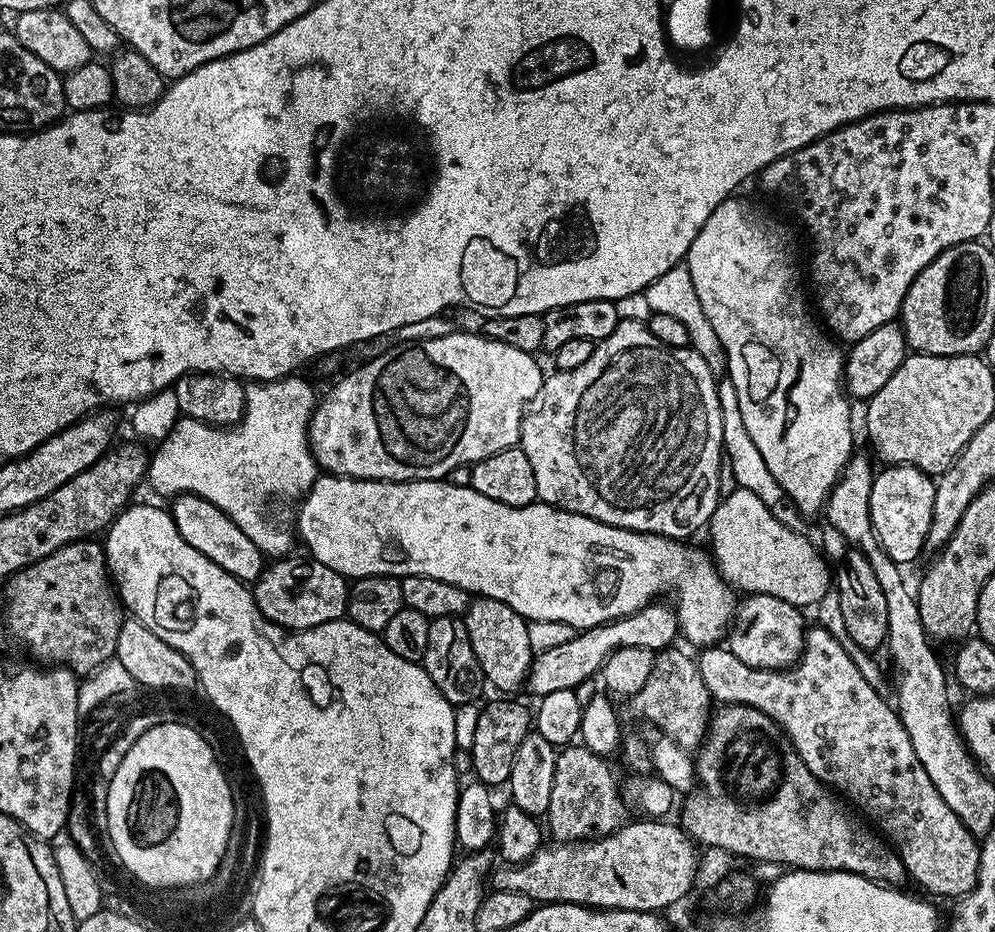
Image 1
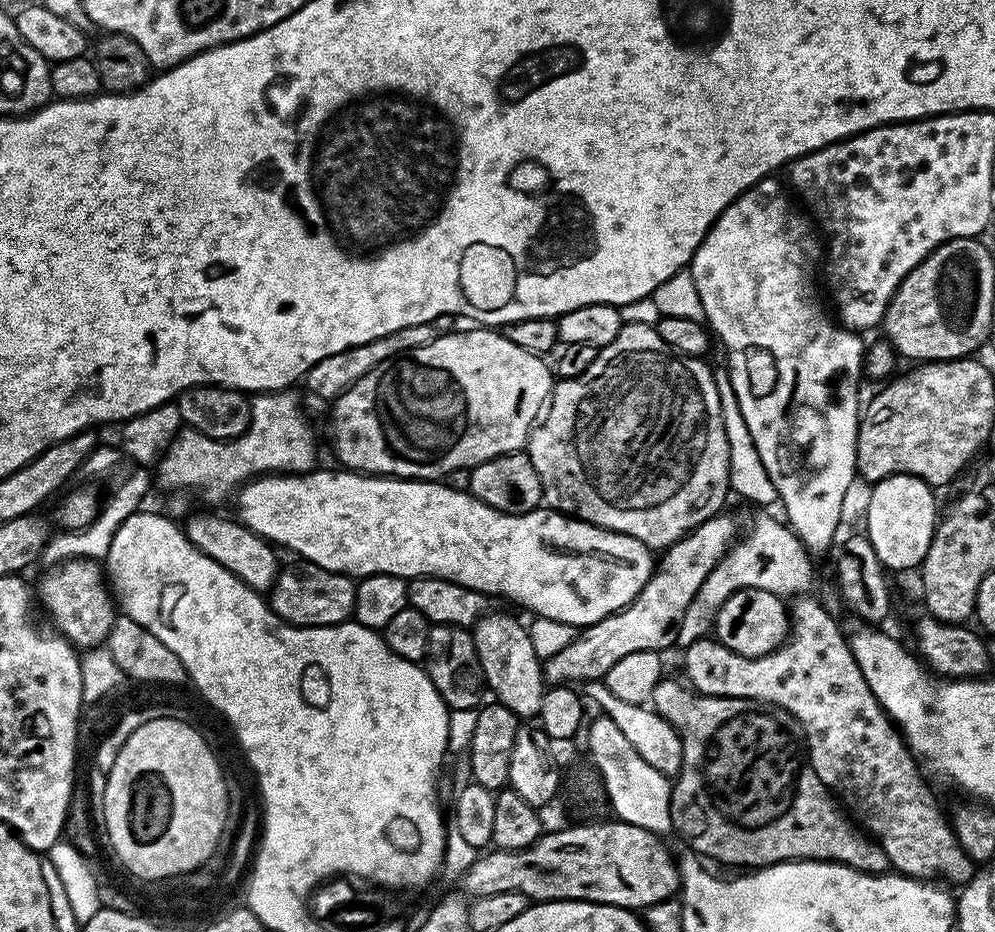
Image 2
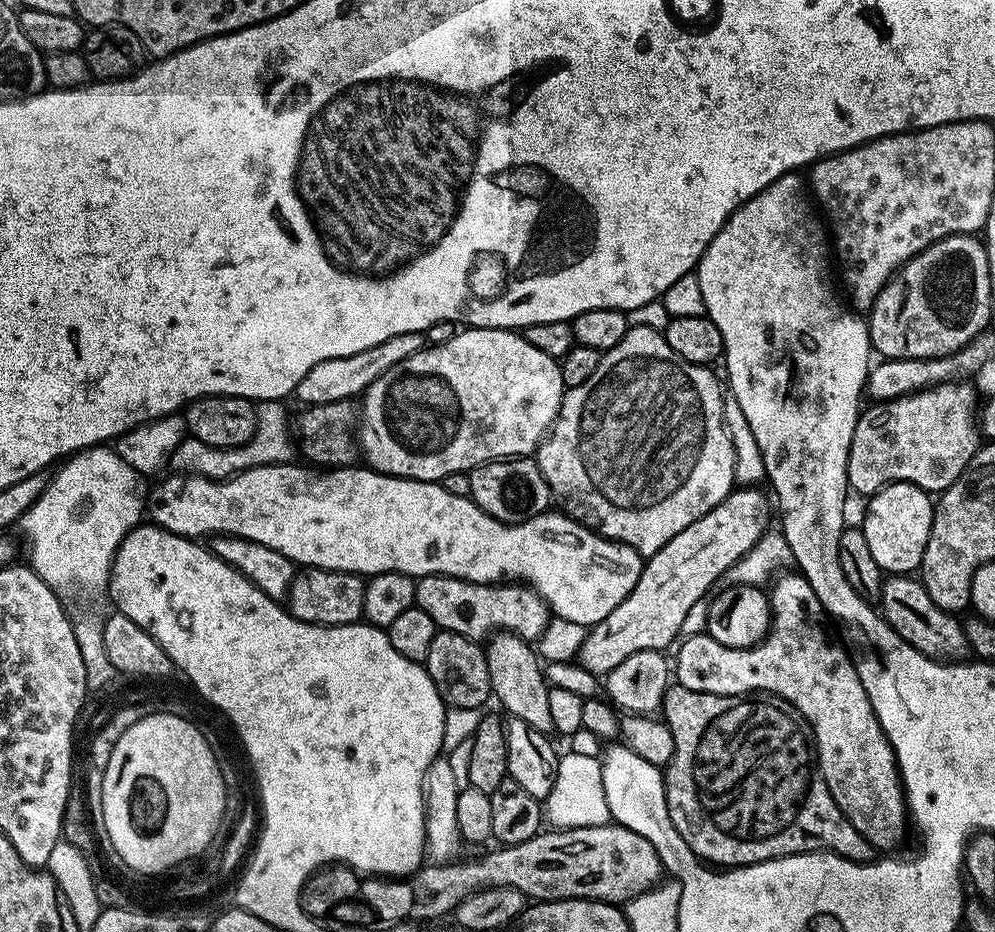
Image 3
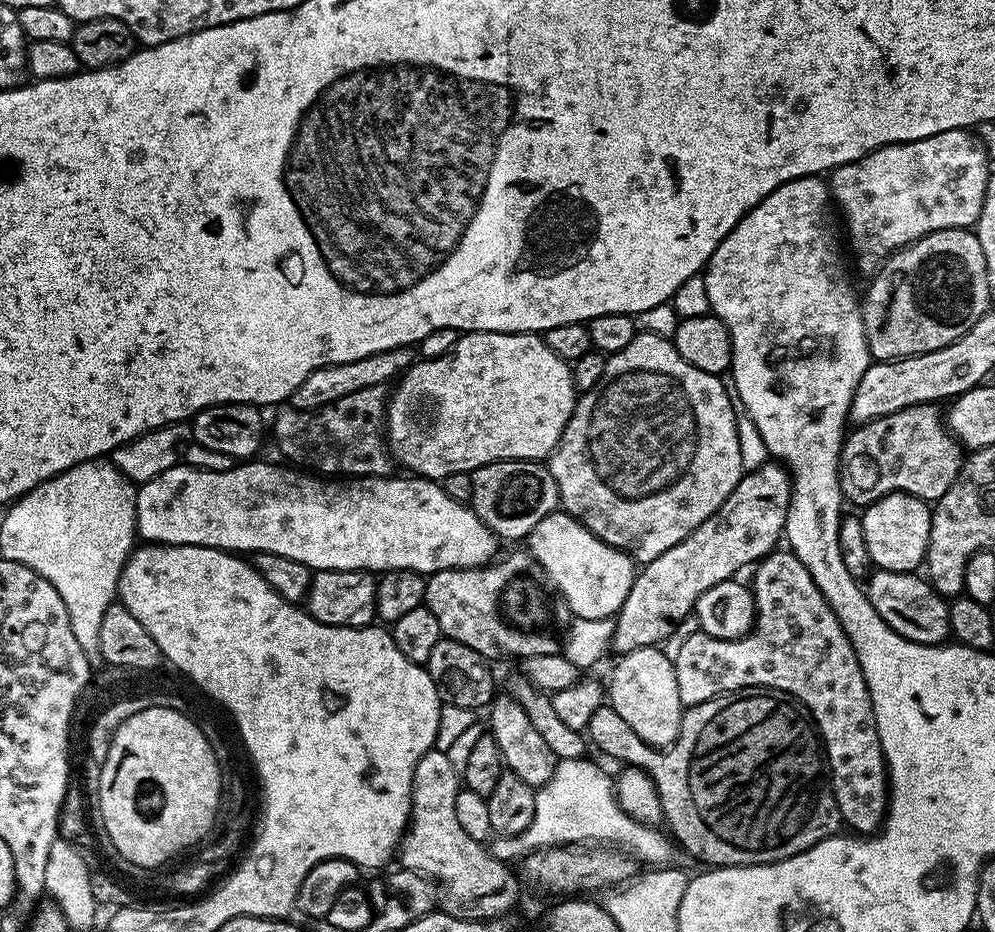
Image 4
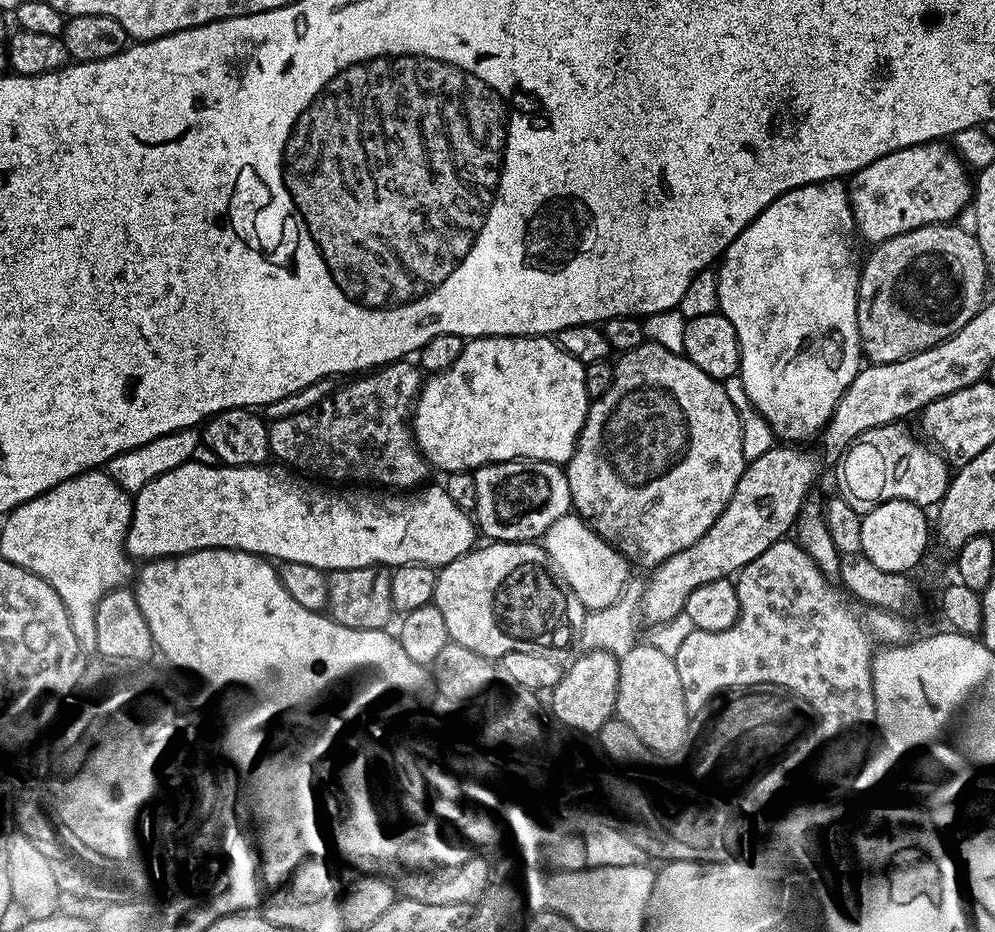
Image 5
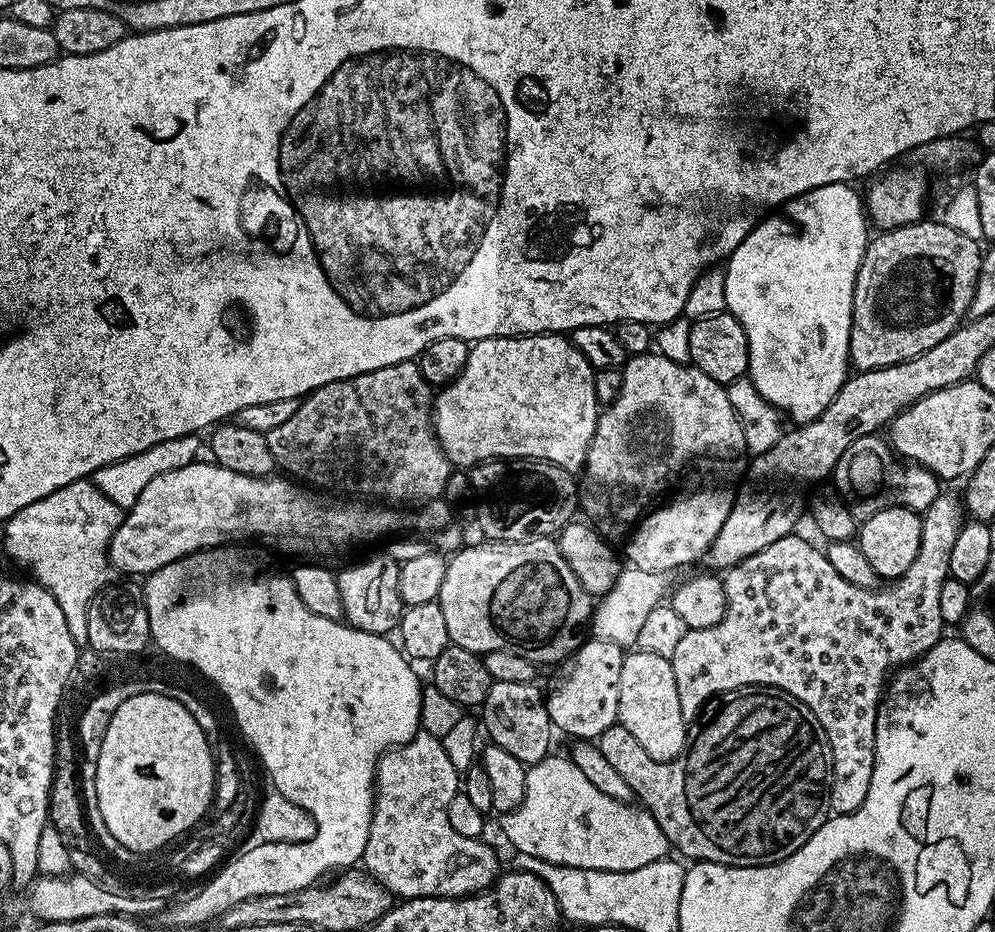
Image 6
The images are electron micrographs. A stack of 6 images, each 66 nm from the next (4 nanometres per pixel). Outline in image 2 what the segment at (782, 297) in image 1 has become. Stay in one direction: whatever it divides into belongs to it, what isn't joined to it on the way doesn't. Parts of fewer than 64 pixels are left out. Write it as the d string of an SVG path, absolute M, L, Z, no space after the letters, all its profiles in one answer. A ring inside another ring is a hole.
M776 178L762 179L754 187L743 192L734 202L730 202L730 206L726 206L726 210L722 210L722 214L714 222L714 226L708 231L696 253L692 255L690 271L694 278L694 286L698 286L698 294L702 298L707 327L715 335L716 332L720 335L720 340L724 343L725 350L728 351L726 367L732 379L734 394L738 394L738 406L742 406L742 418L746 418L746 426L750 426L750 438L754 438L754 446L758 446L758 454L762 457L762 466L766 466L766 474L770 474L770 482L774 482L774 490L779 503L781 505L784 503L784 512L788 515L786 523L796 533L797 538L800 539L809 553L817 554L816 552L824 552L828 547L830 547L829 549L833 547L834 541L837 539L836 527L839 526L840 515L844 512L844 495L851 490L852 479L855 481L858 476L856 470L856 435L860 429L860 417L862 415L862 399L860 400L859 392L866 344L865 341L860 341L863 339L851 328L844 327L831 315L828 317L824 313L824 308L820 305L820 296L816 293L816 284L812 281L812 267L815 264L817 267L818 261L821 259L822 244L814 231L813 221L803 211L800 213L784 197L785 185L781 184L776 181Z

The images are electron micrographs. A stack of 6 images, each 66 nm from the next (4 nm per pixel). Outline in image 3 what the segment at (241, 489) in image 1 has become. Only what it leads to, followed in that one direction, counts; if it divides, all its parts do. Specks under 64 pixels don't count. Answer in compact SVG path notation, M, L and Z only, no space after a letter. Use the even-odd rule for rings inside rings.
M278 400L263 401L256 409L256 429L250 442L237 448L215 448L206 446L206 442L198 442L191 438L181 440L172 455L171 467L180 474L209 476L212 480L226 480L229 476L235 476L237 472L244 472L254 466L289 463L294 456L294 436L290 431L290 412L288 416L284 406Z

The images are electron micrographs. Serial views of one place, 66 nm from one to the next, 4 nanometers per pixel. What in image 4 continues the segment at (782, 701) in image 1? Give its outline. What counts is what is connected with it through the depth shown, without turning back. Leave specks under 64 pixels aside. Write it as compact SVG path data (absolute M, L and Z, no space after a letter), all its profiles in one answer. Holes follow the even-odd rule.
M773 550L755 565L752 580L750 579L750 587L752 597L756 603L756 622L752 625L752 631L747 632L744 636L738 637L736 640L723 640L722 638L714 638L707 636L705 632L698 631L692 636L686 638L679 651L678 658L674 661L676 665L676 677L678 678L678 694L680 695L681 705L691 706L701 704L715 696L722 696L730 692L738 692L741 690L751 690L757 688L777 688L782 690L786 695L793 696L795 700L805 704L808 708L808 714L812 717L816 731L822 741L822 752L826 757L826 768L832 771L832 788L830 794L836 800L836 805L840 811L840 819L845 825L848 824L853 833L856 834L872 834L883 825L884 818L888 814L888 797L890 789L888 786L888 770L884 762L884 751L880 745L878 738L878 730L876 729L876 719L874 718L874 710L870 702L870 694L868 687L864 681L864 675L860 669L858 658L854 654L854 650L850 646L850 642L846 638L846 634L842 630L842 626L838 622L838 618L834 614L834 610L830 610L830 606L826 602L826 598L822 598L822 590L818 590L818 586L814 586L814 578L810 578L810 570L806 570L806 566L802 566L802 562L798 562L798 558L790 550Z

